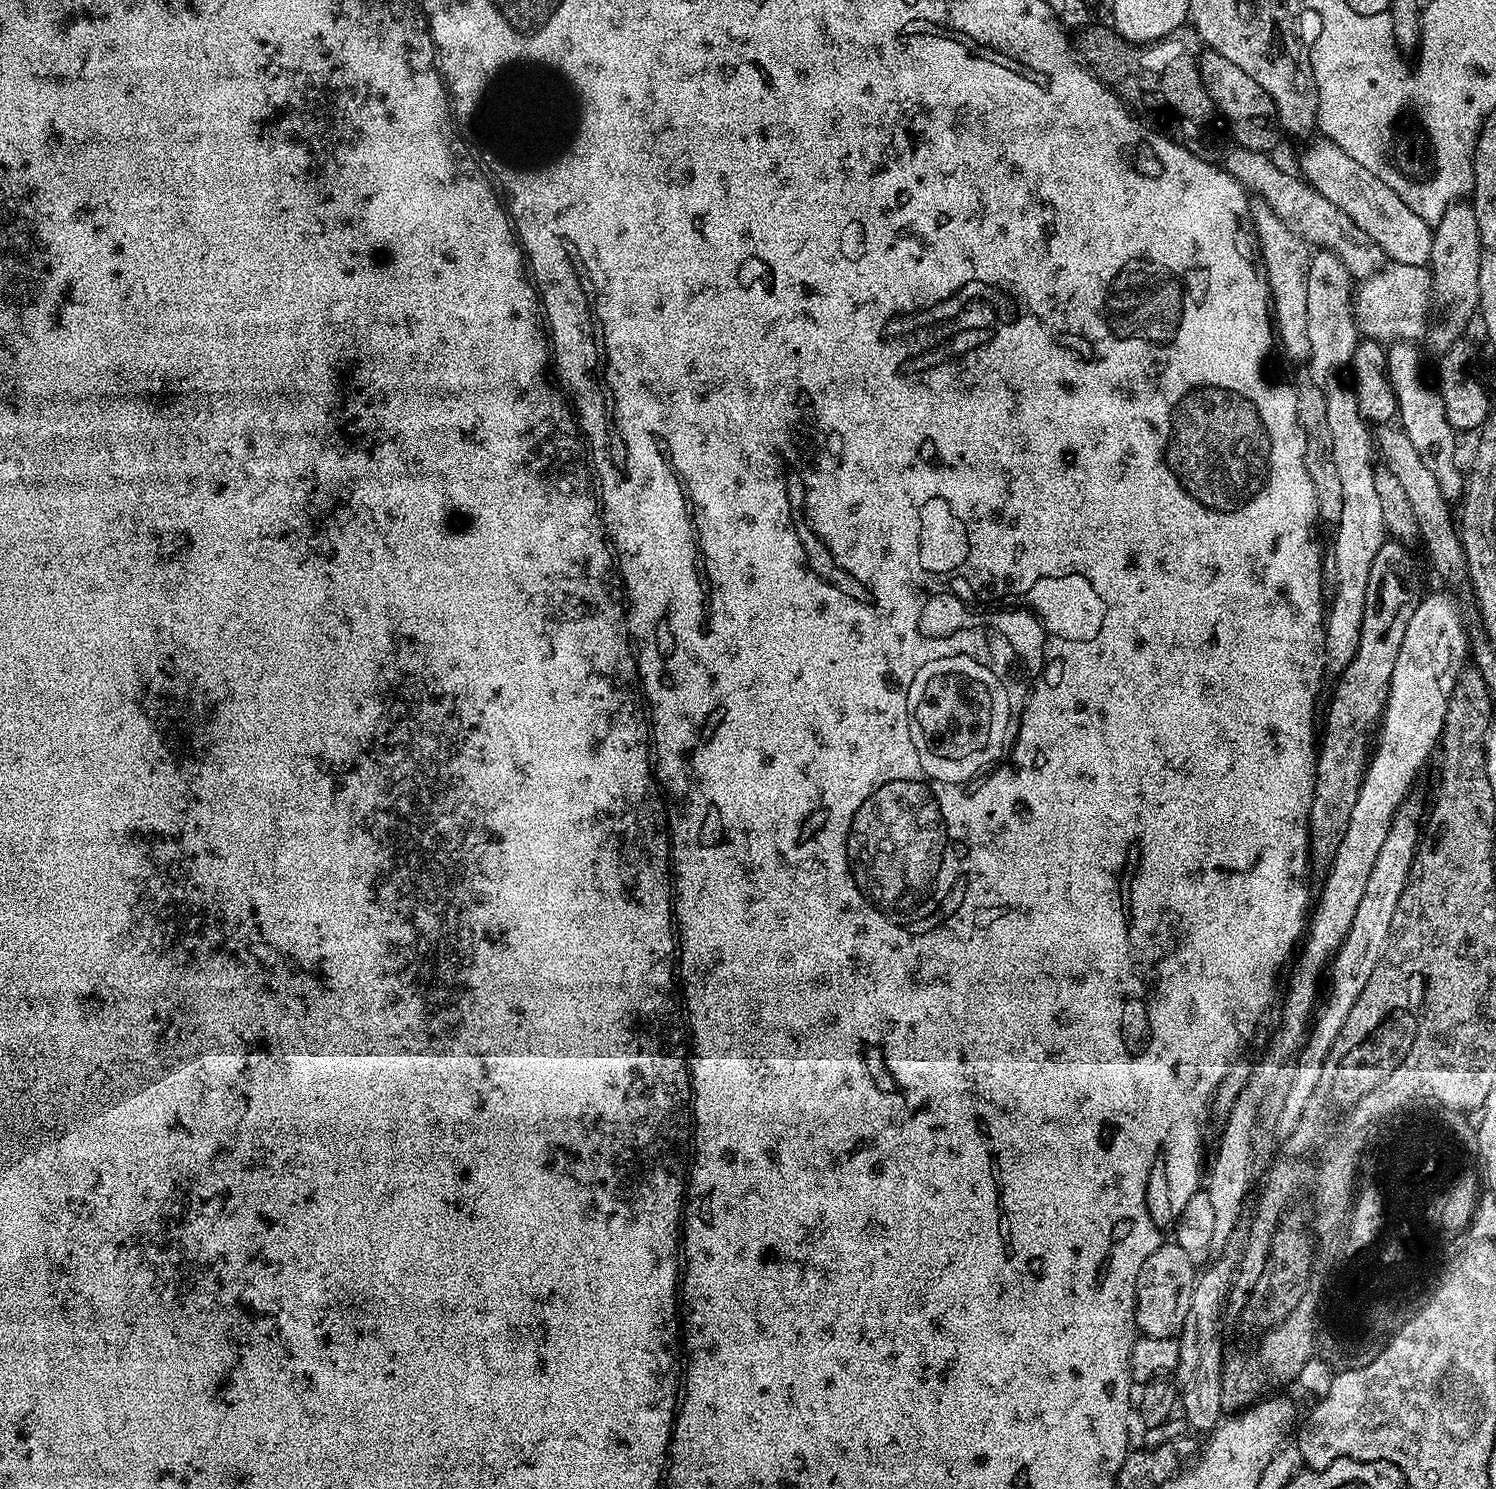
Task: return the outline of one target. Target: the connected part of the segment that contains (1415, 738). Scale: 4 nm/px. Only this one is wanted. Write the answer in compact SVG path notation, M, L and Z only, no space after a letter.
M1432 592L1425 600L1423 597L1416 605L1414 618L1410 618L1410 626L1406 626L1406 635L1402 638L1402 646L1398 646L1398 658L1394 661L1394 674L1390 674L1382 719L1378 724L1380 741L1377 744L1375 741L1368 768L1364 771L1362 790L1358 790L1358 802L1354 802L1350 826L1346 826L1346 838L1342 838L1342 846L1338 846L1338 854L1332 859L1323 877L1324 886L1315 897L1306 937L1295 961L1296 970L1288 984L1280 1029L1268 1053L1252 1064L1252 1073L1246 1086L1242 1086L1242 1094L1238 1094L1232 1107L1227 1109L1225 1116L1228 1117L1220 1132L1220 1145L1216 1148L1212 1169L1206 1172L1206 1191L1214 1205L1213 1249L1224 1250L1220 1248L1227 1246L1228 1239L1235 1234L1240 1224L1244 1198L1252 1184L1252 1143L1256 1140L1256 1123L1260 1120L1260 1111L1272 1087L1279 1082L1284 1063L1291 1056L1293 1059L1302 1048L1310 1019L1318 1004L1316 991L1319 988L1321 991L1322 977L1334 954L1342 946L1350 930L1350 922L1354 922L1354 914L1358 910L1358 902L1362 902L1362 893L1366 890L1370 870L1374 870L1378 850L1382 850L1382 842L1386 842L1392 820L1405 803L1404 791L1411 786L1412 779L1427 762L1428 755L1432 751L1435 753L1441 743L1451 692L1470 656L1470 636L1464 633L1464 628L1466 621L1462 609L1444 592Z

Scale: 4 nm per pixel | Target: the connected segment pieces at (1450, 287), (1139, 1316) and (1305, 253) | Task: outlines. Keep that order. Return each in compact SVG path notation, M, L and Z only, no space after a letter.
M1457 202L1448 207L1446 214L1434 225L1432 249L1428 259L1432 273L1432 291L1437 297L1460 296L1460 316L1468 320L1477 315L1480 307L1478 266L1480 265L1480 231L1478 218L1471 203Z
M1165 1242L1161 1244L1146 1262L1142 1262L1142 1270L1138 1274L1136 1283L1136 1326L1141 1336L1150 1338L1176 1338L1179 1337L1182 1330L1182 1322L1186 1322L1186 1314L1190 1307L1190 1297L1194 1295L1194 1286L1198 1279L1197 1265L1174 1242Z
M1257 199L1249 205L1252 228L1258 245L1262 268L1268 280L1270 306L1274 328L1285 354L1292 360L1305 361L1310 352L1307 331L1307 279L1311 251L1307 241L1301 239L1291 225L1278 218L1264 200Z

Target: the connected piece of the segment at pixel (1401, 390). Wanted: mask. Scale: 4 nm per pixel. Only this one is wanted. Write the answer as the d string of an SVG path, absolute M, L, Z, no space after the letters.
M1392 342L1387 345L1388 381L1396 395L1398 409L1398 424L1404 429L1406 438L1418 450L1422 462L1430 469L1430 474L1438 478L1440 493L1449 502L1456 502L1464 495L1466 483L1465 473L1460 472L1456 465L1456 436L1457 429L1450 426L1446 418L1446 406L1442 406L1442 398L1435 387L1432 388L1424 381L1424 368L1420 365L1420 352L1412 342Z

